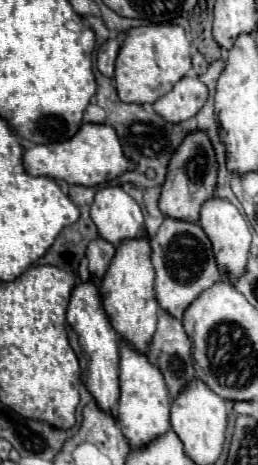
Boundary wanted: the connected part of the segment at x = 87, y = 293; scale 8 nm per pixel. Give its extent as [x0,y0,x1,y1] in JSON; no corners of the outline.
[67,280,119,414]

